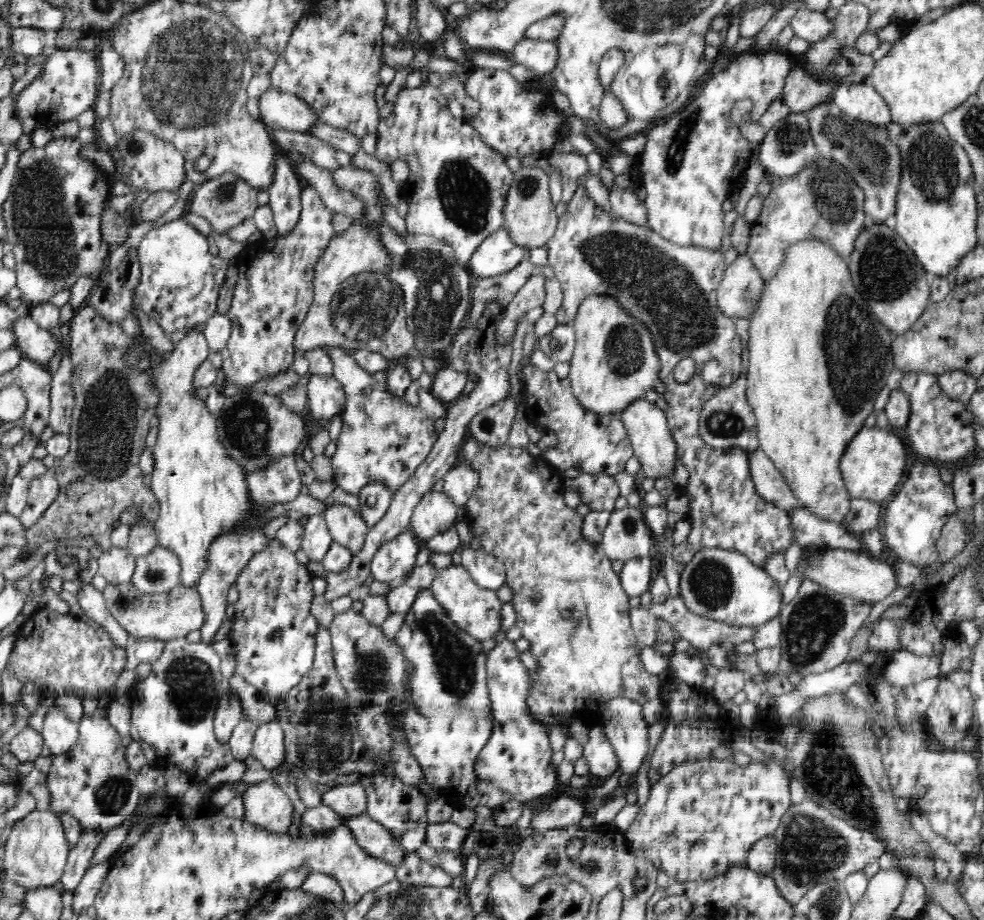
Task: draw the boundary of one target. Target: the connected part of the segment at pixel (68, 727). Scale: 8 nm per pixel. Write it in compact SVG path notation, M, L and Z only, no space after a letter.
M52 706L43 721L44 746L51 754L63 756L78 740L79 723L68 720L68 717L57 706Z

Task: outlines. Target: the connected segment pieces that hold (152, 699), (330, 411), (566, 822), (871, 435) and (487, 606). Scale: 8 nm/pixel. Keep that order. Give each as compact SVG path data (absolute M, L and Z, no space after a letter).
M186 637L173 638L163 646L162 655L152 663L152 669L148 676L146 676L146 678L144 678L142 681L133 681L134 687L128 694L126 694L132 703L131 720L137 728L140 738L154 747L155 753L158 757L164 756L168 762L177 764L183 772L189 774L189 776L195 780L206 778L208 775L212 774L212 772L218 771L221 768L228 766L235 759L233 757L233 751L232 748L230 748L229 743L220 741L215 733L214 728L215 710L218 702L218 692L221 690L220 681L222 677L223 676L220 673L220 658L212 645L204 643L190 644L188 643Z
M307 376L307 411L317 420L341 415L346 405L342 385L333 376Z
M569 796L558 797L547 810L532 815L532 830L539 834L547 830L565 829L570 825L578 826L586 814L585 803L585 799Z
M863 426L847 444L839 460L839 470L851 499L867 499L882 504L890 500L895 488L905 478L906 448L900 438L890 432L890 428Z
M449 565L437 570L430 589L433 592L433 597L448 612L453 623L476 640L480 642L490 640L495 638L498 631L501 630L501 608L503 603L498 599L494 589L482 588L476 584L464 565Z

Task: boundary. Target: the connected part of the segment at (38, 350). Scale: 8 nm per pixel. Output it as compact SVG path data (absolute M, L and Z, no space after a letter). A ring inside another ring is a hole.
M29 314L16 318L11 330L17 348L27 359L48 366L57 348L52 331L42 328Z

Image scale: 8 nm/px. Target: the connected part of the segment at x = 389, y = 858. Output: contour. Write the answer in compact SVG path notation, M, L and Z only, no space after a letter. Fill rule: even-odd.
M367 814L352 816L345 820L356 843L375 859L381 859L395 868L407 856L407 852L392 831L372 820Z

